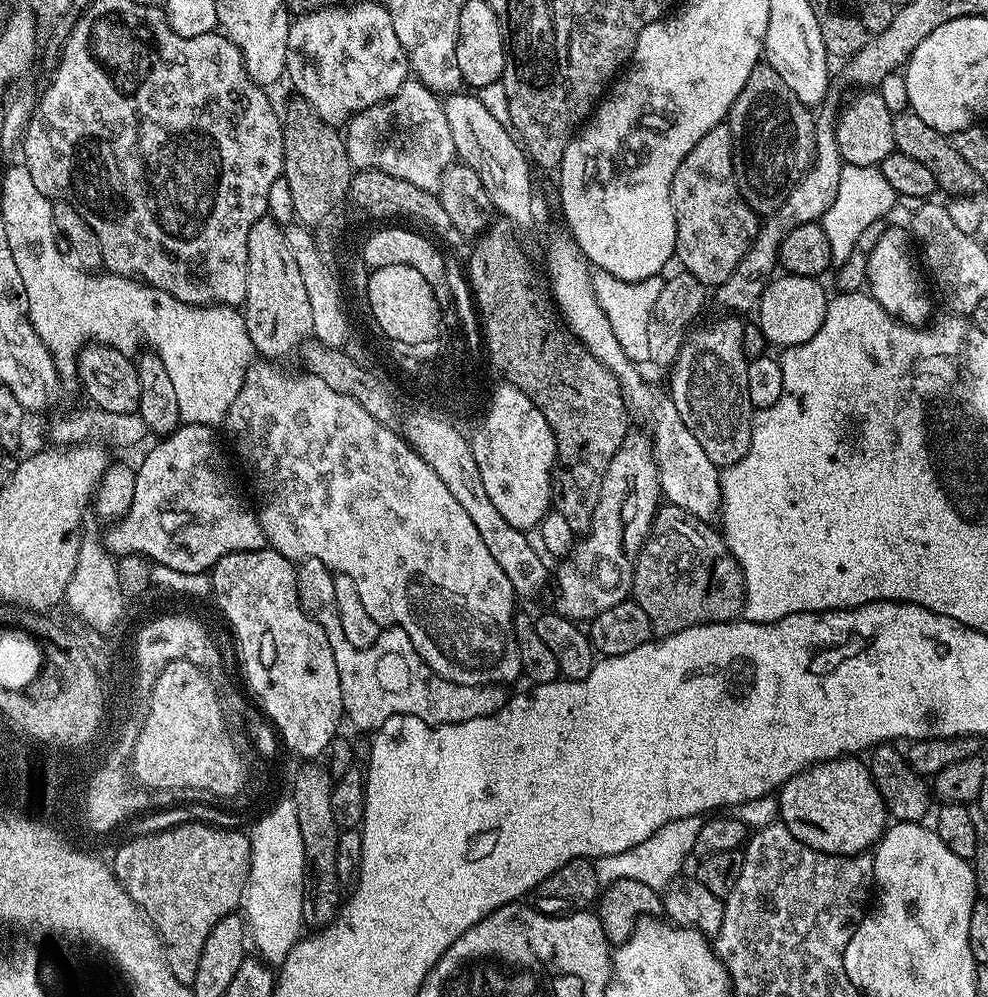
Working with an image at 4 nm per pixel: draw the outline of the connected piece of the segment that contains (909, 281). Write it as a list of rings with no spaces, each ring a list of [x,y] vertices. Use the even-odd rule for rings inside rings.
[[[888,226],[885,227],[882,238],[878,238],[878,242],[874,242],[874,250],[870,250],[868,255],[868,283],[866,288],[882,306],[882,310],[889,312],[895,320],[913,326],[924,326],[933,319],[933,297],[930,295],[930,288],[925,277],[918,267],[913,241],[905,229],[904,232],[900,228]]]

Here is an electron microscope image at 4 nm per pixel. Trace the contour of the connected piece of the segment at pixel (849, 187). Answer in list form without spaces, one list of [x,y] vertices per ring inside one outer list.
[[[845,164],[842,174],[838,178],[838,192],[834,194],[834,202],[822,217],[826,242],[830,242],[830,254],[833,261],[839,262],[850,258],[856,249],[858,234],[870,222],[884,220],[887,212],[898,203],[896,191],[882,178],[879,167],[863,168],[853,164]]]

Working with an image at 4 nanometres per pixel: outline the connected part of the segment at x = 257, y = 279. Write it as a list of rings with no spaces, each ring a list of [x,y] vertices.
[[[271,218],[256,220],[254,226],[250,226],[246,298],[242,311],[253,349],[269,361],[280,362],[283,356],[291,352],[293,355],[312,336],[310,298],[306,298],[302,274],[298,274],[298,262],[294,262],[290,254],[284,228]]]

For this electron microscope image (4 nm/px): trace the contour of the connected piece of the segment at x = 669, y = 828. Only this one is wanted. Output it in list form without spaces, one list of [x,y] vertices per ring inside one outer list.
[[[691,816],[670,822],[658,830],[638,846],[626,850],[617,856],[601,856],[595,861],[598,882],[607,886],[619,880],[642,882],[645,886],[663,890],[681,875],[684,859],[693,855],[694,838],[698,838],[698,830],[702,823],[701,817]]]

